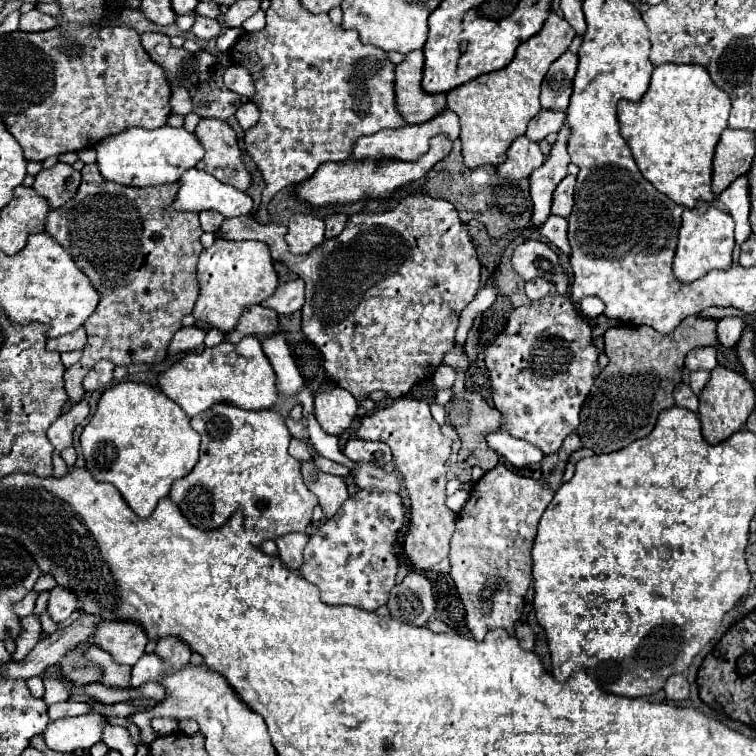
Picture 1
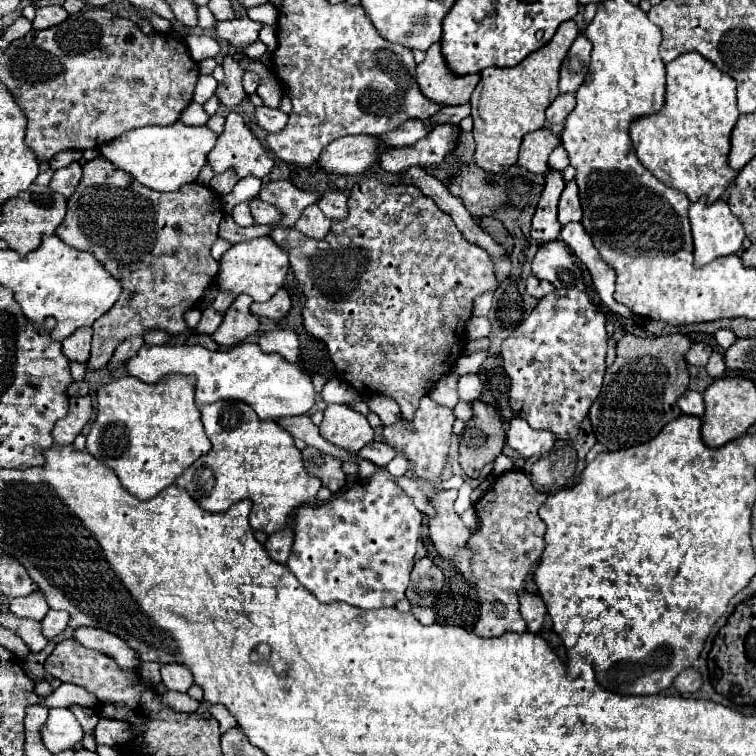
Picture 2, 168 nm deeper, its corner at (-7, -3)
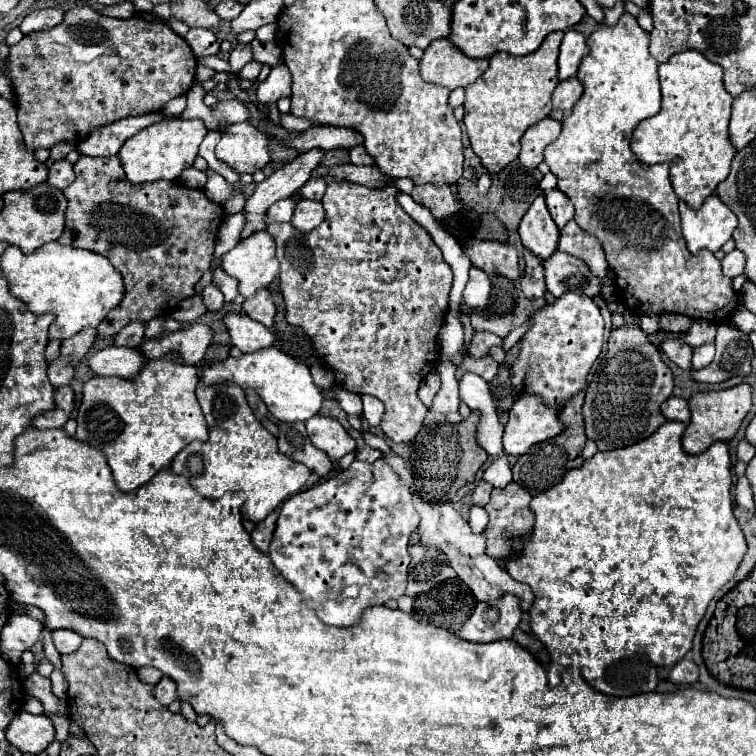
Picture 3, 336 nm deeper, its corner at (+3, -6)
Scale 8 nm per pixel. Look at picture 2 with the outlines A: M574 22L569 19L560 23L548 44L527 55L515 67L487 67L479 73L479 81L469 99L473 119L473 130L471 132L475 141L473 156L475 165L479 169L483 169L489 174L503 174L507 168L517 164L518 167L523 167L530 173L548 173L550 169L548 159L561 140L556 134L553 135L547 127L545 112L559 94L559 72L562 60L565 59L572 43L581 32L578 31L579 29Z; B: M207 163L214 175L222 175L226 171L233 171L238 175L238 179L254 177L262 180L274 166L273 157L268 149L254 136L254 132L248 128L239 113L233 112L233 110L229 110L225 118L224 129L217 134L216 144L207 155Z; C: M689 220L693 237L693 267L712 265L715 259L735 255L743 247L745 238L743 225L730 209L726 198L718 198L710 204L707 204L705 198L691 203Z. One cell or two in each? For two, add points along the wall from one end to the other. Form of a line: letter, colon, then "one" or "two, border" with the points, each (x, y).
A: two, border (546, 127), (536, 128), (522, 138), (518, 149), (517, 163)
B: one
C: one

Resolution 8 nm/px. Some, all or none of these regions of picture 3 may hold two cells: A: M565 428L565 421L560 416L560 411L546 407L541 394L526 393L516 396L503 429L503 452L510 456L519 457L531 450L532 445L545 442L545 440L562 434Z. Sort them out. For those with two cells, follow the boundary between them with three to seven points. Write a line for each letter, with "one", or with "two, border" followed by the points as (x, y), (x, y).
A: one

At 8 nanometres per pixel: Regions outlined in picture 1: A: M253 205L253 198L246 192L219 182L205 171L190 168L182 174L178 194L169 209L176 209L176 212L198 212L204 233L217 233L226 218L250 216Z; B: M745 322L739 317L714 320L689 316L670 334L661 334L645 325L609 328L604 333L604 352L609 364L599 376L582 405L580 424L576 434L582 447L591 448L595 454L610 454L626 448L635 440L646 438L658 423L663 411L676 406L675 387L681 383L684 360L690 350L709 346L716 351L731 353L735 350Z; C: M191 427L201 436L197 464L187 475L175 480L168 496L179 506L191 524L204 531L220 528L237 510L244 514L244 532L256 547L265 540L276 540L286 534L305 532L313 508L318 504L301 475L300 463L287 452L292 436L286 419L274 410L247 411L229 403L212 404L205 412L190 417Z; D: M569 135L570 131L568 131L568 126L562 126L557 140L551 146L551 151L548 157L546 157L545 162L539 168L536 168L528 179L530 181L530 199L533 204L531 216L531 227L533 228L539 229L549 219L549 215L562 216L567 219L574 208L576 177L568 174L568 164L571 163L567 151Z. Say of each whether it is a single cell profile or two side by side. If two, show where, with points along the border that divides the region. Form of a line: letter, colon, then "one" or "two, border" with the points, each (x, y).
A: two, border (199, 213), (205, 209), (216, 209), (225, 218)
B: two, border (717, 322), (715, 326), (717, 340), (723, 346), (727, 346), (732, 350)
C: one
D: two, border (567, 172), (554, 188), (549, 209), (550, 214)

